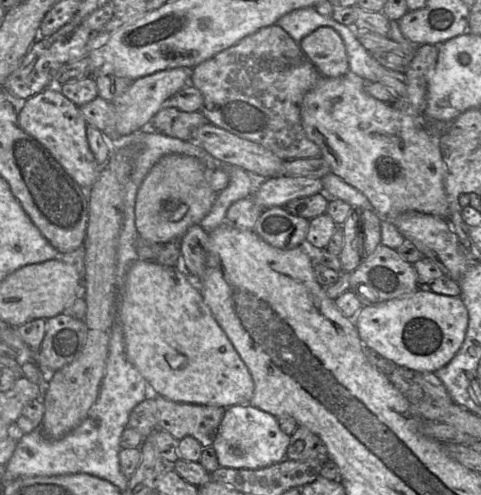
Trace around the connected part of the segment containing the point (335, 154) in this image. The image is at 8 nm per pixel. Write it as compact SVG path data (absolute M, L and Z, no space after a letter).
M350 73L336 78L322 76L317 85L306 93L301 104L301 120L306 136L320 147L322 151L321 157L327 161L331 172L363 193L372 204L373 210L377 212L382 219L393 220L401 213L415 211L439 216L448 220L449 202L445 189L445 164L437 141L437 136L432 134L425 126L421 119L422 115L414 114L410 110L401 110L372 97L363 89L363 81L368 80L364 80Z

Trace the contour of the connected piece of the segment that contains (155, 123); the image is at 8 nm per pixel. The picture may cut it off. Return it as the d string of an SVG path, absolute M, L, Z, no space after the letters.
M163 106L151 119L153 131L180 140L193 140L193 131L209 123L204 114L198 112L184 112L173 106Z

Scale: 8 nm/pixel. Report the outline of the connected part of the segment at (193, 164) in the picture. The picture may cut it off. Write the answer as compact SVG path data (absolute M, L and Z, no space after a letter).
M183 154L165 155L152 167L136 195L135 225L140 238L153 243L179 242L191 226L201 224L217 196L205 178L206 168L199 159Z

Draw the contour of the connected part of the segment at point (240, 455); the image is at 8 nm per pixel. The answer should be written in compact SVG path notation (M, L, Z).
M250 404L225 408L212 448L220 467L233 469L260 469L286 459L290 436L283 433L278 419Z

